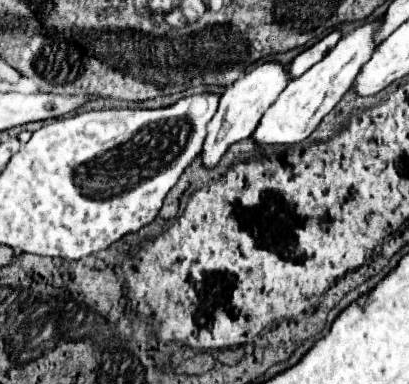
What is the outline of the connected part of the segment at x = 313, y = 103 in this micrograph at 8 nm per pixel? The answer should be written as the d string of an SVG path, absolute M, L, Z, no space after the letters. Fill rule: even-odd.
M382 20L364 22L356 30L352 30L346 38L342 38L318 64L314 64L308 72L304 72L300 78L292 80L286 90L282 90L282 96L264 112L260 124L256 126L252 140L258 146L272 144L272 146L292 146L304 142L322 122L322 118L342 100L342 96L352 88L352 82L356 74L360 72L362 64L370 60L372 52L376 50L372 36L378 30Z

